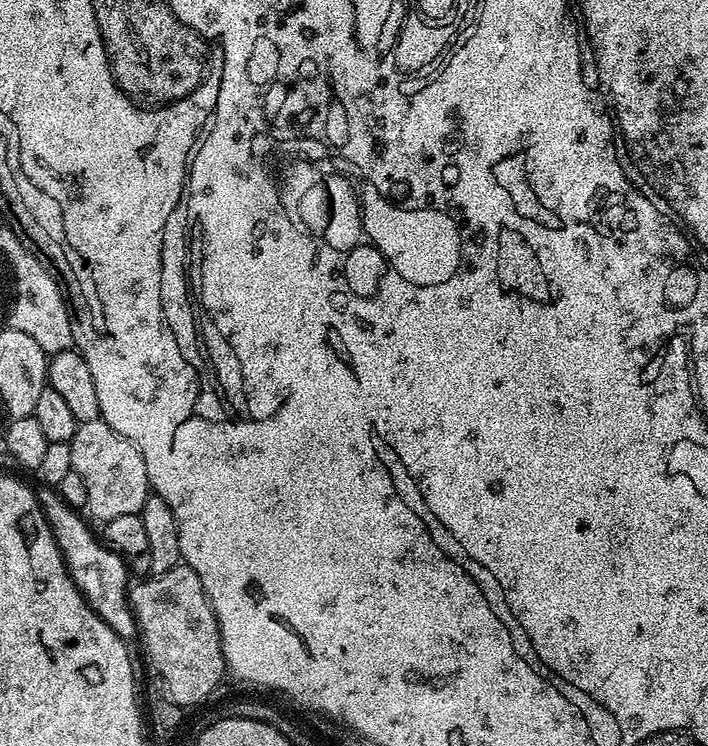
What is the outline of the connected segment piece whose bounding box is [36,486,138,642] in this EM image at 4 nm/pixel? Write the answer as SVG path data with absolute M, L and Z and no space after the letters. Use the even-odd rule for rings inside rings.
M41 487L36 492L36 501L39 502L40 509L44 511L44 517L57 538L60 552L68 566L68 575L76 583L76 589L84 595L85 602L98 614L98 618L102 618L102 622L106 622L106 626L110 626L110 630L114 630L124 641L135 641L138 636L136 619L132 617L132 606L128 603L130 573L118 558L118 554L105 548L97 537L95 540L92 536L84 536L88 532L89 521L77 509L68 505L55 487Z

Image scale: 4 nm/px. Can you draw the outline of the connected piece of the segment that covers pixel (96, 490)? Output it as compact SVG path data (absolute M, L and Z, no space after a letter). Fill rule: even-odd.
M105 420L77 423L74 438L68 441L72 470L86 485L86 512L93 521L103 522L122 514L140 514L148 501L150 489L146 462L130 441L122 438Z

